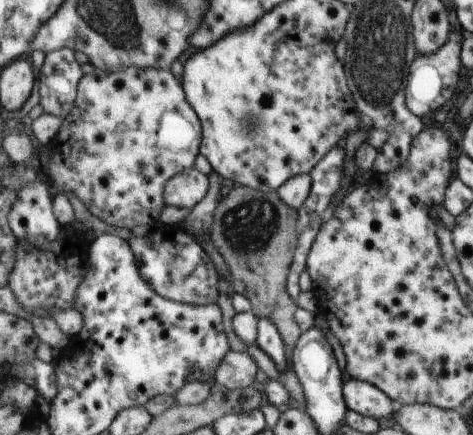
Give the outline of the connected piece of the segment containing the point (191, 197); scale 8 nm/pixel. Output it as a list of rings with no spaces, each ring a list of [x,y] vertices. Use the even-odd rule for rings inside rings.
[[[197,168],[185,170],[166,187],[166,206],[195,209],[211,191],[210,176]]]

